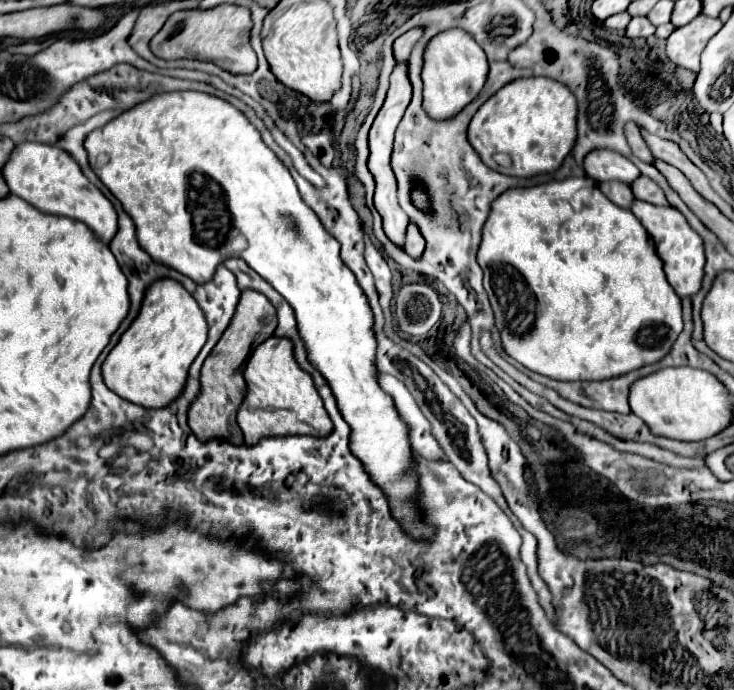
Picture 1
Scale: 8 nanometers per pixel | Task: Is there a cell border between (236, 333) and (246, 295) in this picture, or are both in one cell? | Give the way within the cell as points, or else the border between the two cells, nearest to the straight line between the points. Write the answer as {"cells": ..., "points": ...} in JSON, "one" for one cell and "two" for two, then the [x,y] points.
{"cells":"one","points":[[245,314]]}

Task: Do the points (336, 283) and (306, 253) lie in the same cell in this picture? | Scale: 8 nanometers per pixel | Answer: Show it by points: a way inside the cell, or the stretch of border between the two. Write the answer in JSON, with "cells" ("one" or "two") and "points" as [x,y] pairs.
{"cells":"one","points":[[322,285]]}

